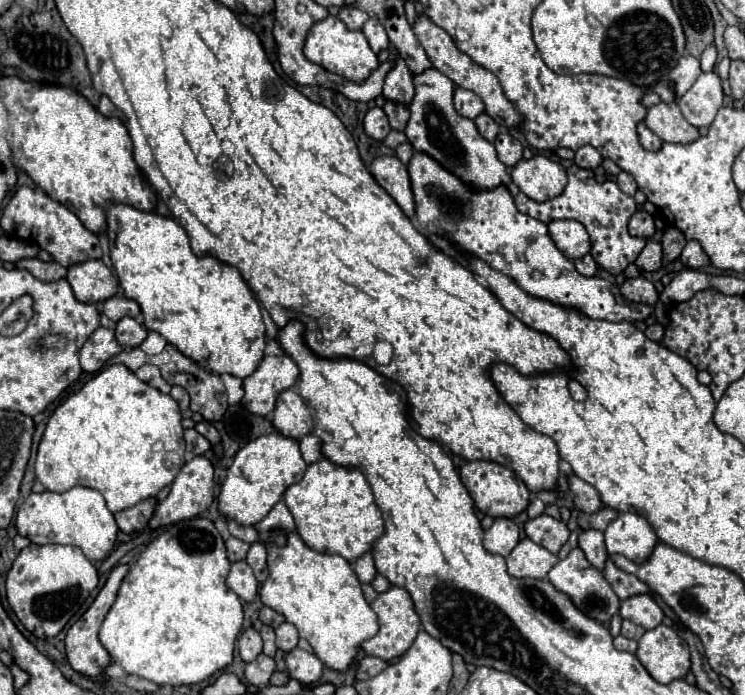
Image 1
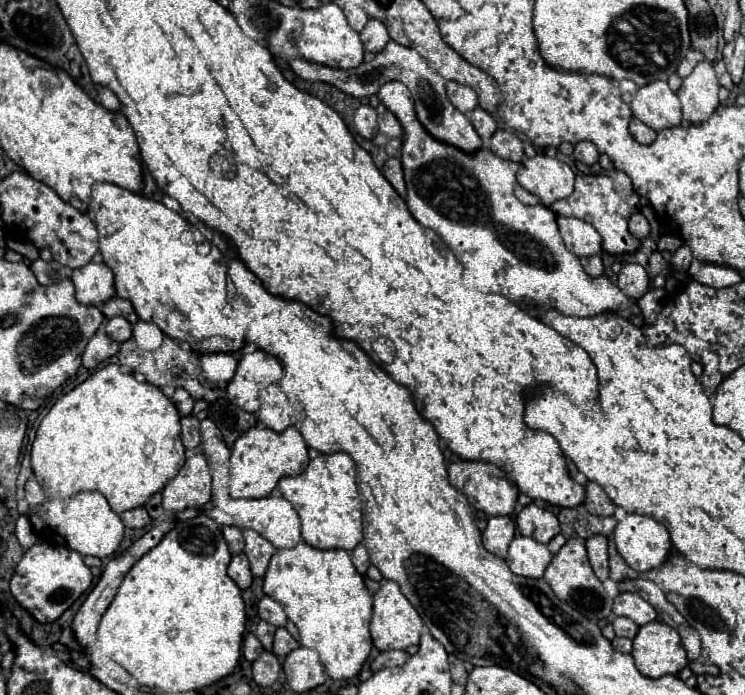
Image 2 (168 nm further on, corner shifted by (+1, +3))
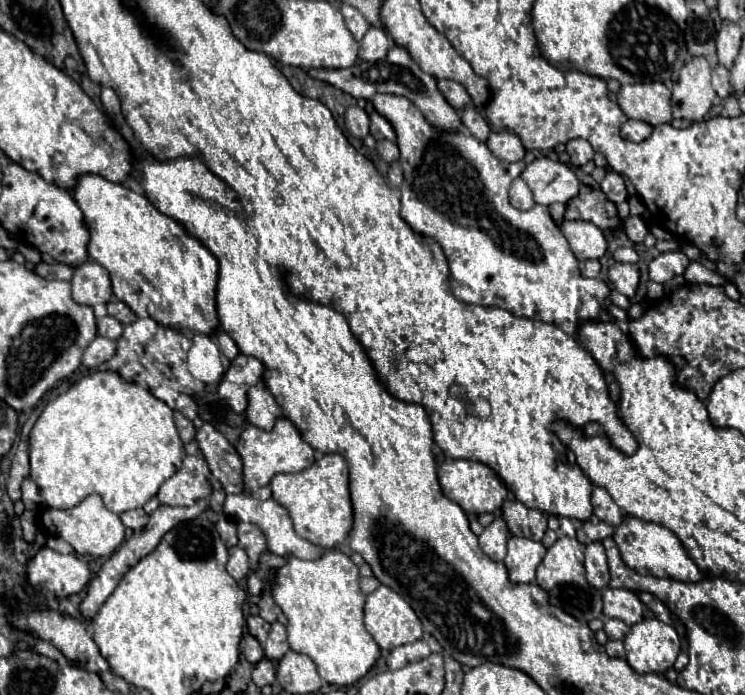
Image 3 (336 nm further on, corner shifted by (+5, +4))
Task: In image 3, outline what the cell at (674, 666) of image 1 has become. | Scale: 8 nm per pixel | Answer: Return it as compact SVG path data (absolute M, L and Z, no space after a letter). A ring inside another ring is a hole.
M644 619L632 625L624 639L626 661L638 673L666 673L674 665L680 645L674 627L658 619Z

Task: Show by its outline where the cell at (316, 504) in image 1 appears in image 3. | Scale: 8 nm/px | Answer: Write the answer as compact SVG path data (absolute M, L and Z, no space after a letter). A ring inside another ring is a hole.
M320 455L312 467L300 473L274 475L270 489L272 499L288 511L294 531L300 537L326 549L332 549L348 537L352 527L352 505L348 493L348 467L342 455Z

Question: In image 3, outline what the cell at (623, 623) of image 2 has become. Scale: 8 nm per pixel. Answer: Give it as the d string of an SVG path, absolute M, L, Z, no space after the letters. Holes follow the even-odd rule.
M604 619L604 631L606 631L608 639L624 639L626 633L630 631L630 627L626 623L622 623L620 619Z

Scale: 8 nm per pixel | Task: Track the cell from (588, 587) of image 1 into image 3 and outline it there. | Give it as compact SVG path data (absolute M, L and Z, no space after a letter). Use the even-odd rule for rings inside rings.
M564 535L546 551L542 563L536 569L536 585L548 593L550 605L560 607L582 623L602 617L602 595L586 581L584 545L578 539Z

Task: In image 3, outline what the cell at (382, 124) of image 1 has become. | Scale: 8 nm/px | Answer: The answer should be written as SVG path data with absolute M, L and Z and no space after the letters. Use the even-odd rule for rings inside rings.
M352 105L346 109L344 115L345 129L352 137L358 137L358 139L364 139L368 135L368 127L370 127L370 121L368 121L368 115L364 109Z

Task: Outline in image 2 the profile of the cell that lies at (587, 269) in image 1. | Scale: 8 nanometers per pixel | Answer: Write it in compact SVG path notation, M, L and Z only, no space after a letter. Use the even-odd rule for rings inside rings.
M594 254L594 256L582 256L580 264L582 264L582 268L590 276L600 276L602 274L602 258L598 254Z

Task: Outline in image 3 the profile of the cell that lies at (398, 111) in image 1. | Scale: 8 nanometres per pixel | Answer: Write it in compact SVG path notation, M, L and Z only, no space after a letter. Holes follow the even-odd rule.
M376 111L370 115L370 135L372 135L374 139L396 141L396 135L394 135L392 125L390 125L382 115L378 115Z

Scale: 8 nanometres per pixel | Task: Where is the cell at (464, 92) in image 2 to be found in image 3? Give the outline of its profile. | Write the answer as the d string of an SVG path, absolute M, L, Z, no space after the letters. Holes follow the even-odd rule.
M440 79L438 89L454 109L464 109L470 103L470 95L466 93L466 89L452 79Z

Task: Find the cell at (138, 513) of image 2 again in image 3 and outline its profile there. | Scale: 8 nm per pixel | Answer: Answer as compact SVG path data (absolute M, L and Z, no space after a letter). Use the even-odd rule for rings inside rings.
M132 509L132 511L126 511L120 515L122 523L128 527L128 529L134 529L134 531L140 531L144 525L146 525L146 511L144 509Z

